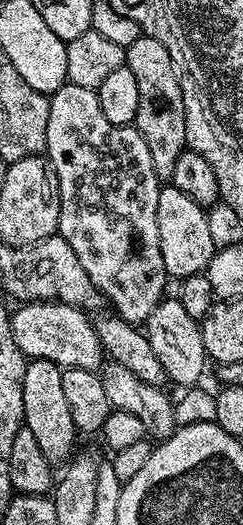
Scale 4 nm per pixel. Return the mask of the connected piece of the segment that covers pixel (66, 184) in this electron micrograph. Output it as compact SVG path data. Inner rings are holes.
M65 84L58 92L48 97L50 107L50 119L46 119L46 156L52 165L52 170L58 175L58 191L60 192L60 228L58 235L70 243L74 255L78 255L78 263L82 263L86 275L90 275L90 283L94 283L97 293L105 302L109 301L116 316L123 321L129 321L131 325L139 326L147 322L148 316L158 307L158 303L165 300L164 288L170 284L170 278L166 267L162 263L162 247L158 243L158 195L162 188L161 178L156 176L154 163L150 159L150 147L146 147L146 139L132 125L115 125L106 119L102 106L98 103L96 90L90 87L78 87Z

